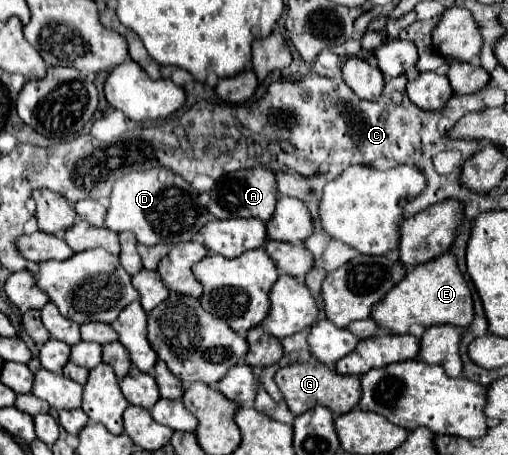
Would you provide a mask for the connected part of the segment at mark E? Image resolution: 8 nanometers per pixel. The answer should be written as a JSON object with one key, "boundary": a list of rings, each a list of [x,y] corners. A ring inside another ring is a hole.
{"boundary":[[[445,254],[441,258],[411,268],[405,278],[373,306],[371,318],[377,322],[377,326],[389,330],[391,334],[407,334],[413,324],[421,324],[425,328],[437,324],[467,328],[473,320],[473,300],[467,282],[457,270],[455,256]]]}

